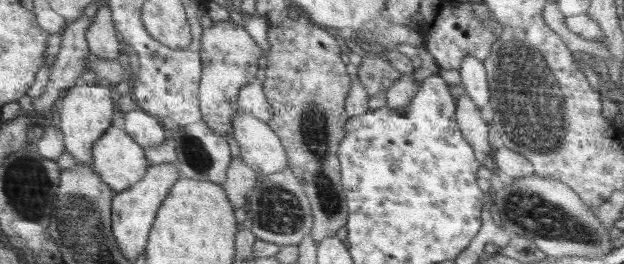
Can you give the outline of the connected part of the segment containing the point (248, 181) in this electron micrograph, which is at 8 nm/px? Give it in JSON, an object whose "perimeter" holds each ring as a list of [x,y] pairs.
{"perimeter":[[[236,157],[228,168],[228,180],[224,181],[221,186],[229,197],[230,203],[238,208],[247,208],[246,194],[251,192],[258,180],[258,175],[252,166],[248,166],[242,158]]]}

